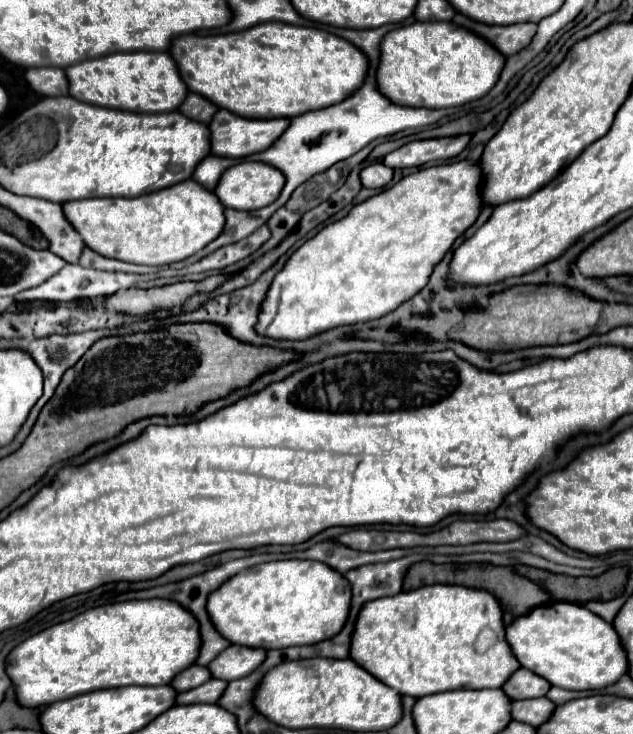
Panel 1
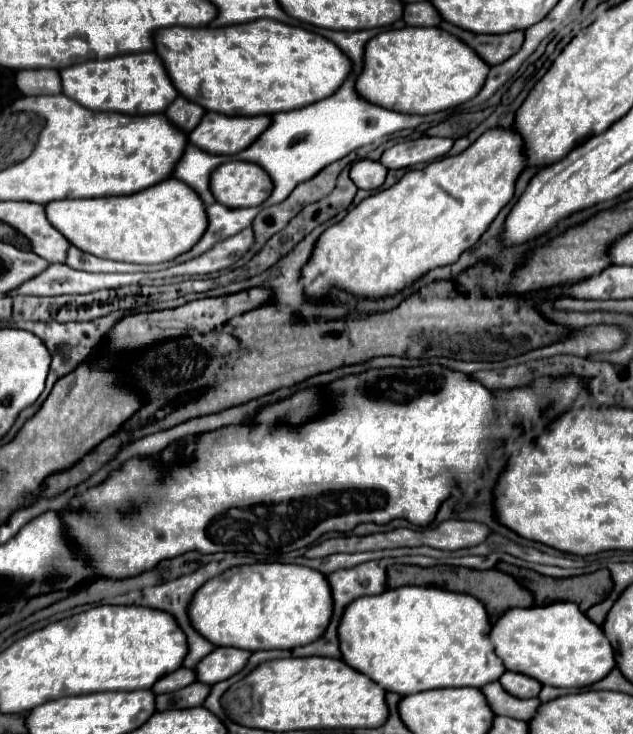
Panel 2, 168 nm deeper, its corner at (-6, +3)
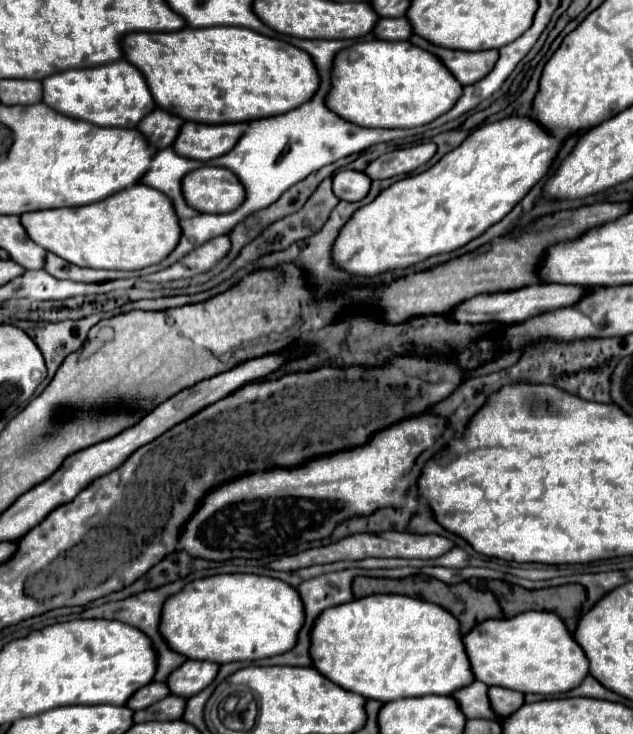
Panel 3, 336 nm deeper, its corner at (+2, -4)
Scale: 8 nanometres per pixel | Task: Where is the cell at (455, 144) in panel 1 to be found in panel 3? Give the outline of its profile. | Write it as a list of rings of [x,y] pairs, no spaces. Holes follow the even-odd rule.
[[[425,142],[425,144],[393,150],[393,152],[387,152],[383,156],[379,156],[377,160],[373,160],[367,166],[365,174],[371,180],[383,180],[383,178],[399,176],[399,174],[409,174],[415,168],[423,166],[425,162],[429,162],[435,152],[437,152],[437,146],[433,142]]]

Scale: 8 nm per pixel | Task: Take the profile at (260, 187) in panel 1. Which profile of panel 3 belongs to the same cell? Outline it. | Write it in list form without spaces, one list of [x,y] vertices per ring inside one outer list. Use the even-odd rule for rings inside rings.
[[[203,166],[183,178],[187,204],[197,212],[222,214],[237,210],[245,202],[245,188],[227,168]]]

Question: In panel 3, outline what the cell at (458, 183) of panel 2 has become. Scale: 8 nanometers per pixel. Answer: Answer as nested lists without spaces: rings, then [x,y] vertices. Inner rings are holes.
[[[527,116],[503,118],[477,128],[459,148],[445,154],[435,166],[417,176],[397,180],[371,204],[359,208],[353,214],[353,220],[341,228],[337,240],[333,242],[333,264],[351,276],[371,278],[389,270],[413,266],[435,254],[451,252],[469,244],[473,238],[481,236],[487,228],[509,214],[511,208],[531,190],[531,186],[547,174],[559,148],[561,140],[553,138]]]

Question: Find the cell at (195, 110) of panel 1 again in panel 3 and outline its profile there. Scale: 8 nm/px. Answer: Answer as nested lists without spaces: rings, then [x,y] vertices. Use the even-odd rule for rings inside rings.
[[[155,108],[149,116],[145,116],[137,130],[145,134],[145,138],[157,148],[169,148],[173,140],[177,138],[177,132],[181,130],[181,118],[173,116],[171,112],[165,112],[163,108]]]

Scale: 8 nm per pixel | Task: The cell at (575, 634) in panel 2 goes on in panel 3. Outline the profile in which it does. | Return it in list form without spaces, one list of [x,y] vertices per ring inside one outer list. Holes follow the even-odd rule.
[[[523,612],[515,618],[485,620],[463,636],[463,644],[475,678],[487,686],[503,686],[523,694],[557,694],[577,688],[589,674],[585,650],[553,612]]]

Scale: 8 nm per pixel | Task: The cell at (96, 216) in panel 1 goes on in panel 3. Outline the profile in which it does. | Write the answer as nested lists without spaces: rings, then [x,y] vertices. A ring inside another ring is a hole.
[[[135,184],[135,188],[127,188],[101,202],[79,208],[27,212],[21,216],[21,224],[25,226],[29,238],[37,240],[37,244],[43,246],[47,252],[53,252],[77,266],[107,268],[107,270],[141,270],[159,264],[169,252],[173,252],[177,240],[181,238],[181,228],[173,204],[169,204],[169,198],[165,198],[163,192],[157,192],[145,184]]]

